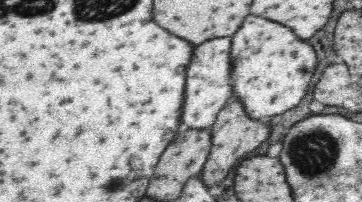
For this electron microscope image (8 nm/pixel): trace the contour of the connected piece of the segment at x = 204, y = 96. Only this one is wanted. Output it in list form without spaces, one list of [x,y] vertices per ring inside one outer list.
[[[211,39],[199,45],[191,57],[185,81],[185,101],[181,109],[181,129],[204,130],[211,128],[217,114],[233,99],[231,92],[231,39]]]

